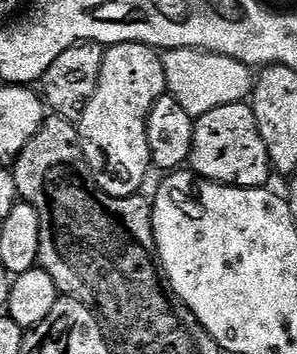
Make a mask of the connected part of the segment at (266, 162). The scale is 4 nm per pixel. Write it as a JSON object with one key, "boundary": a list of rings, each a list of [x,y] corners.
{"boundary":[[[248,101],[223,104],[223,108],[211,108],[202,118],[196,119],[195,140],[188,165],[199,178],[208,182],[221,182],[224,186],[242,186],[248,190],[268,187],[269,177],[275,171],[271,156],[267,156],[267,144],[259,136],[259,124],[255,124],[255,112]]]}

